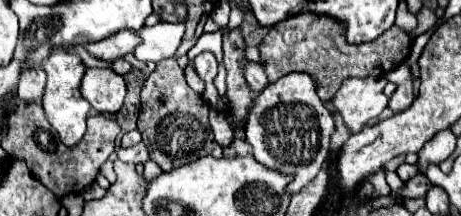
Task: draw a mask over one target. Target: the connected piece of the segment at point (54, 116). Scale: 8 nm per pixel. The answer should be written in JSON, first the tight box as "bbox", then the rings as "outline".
{"bbox":[42,47,90,147],"outline":[[[56,47],[56,49],[50,51],[50,57],[44,61],[42,67],[48,73],[46,91],[44,91],[44,97],[42,97],[42,107],[44,107],[46,119],[58,131],[60,141],[64,145],[72,147],[86,133],[86,117],[88,117],[88,111],[90,111],[88,101],[80,95],[80,89],[78,89],[82,75],[86,73],[86,65],[82,63],[82,59],[76,53]]]}

